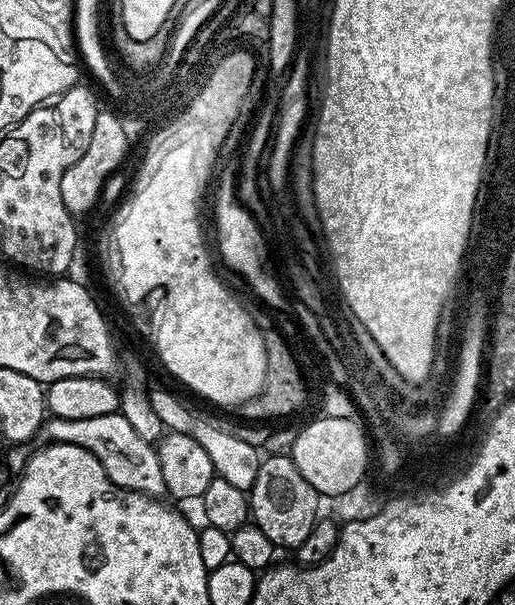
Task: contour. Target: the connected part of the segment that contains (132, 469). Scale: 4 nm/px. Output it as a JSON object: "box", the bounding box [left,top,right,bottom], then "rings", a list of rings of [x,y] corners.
{"box":[41,412,167,497],"rings":[[[119,412],[101,414],[101,418],[57,418],[51,416],[41,429],[48,441],[57,444],[76,444],[101,462],[105,474],[117,486],[130,492],[143,492],[146,496],[162,497],[167,491],[165,478],[161,474],[161,462],[155,444],[145,442],[145,438],[137,435],[137,430],[129,426],[129,422]]]}

